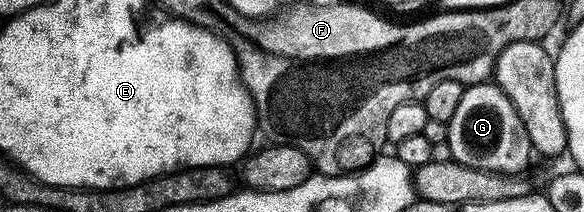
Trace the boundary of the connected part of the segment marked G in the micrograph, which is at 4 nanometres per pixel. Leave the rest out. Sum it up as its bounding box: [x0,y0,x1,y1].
[445,82,533,176]

